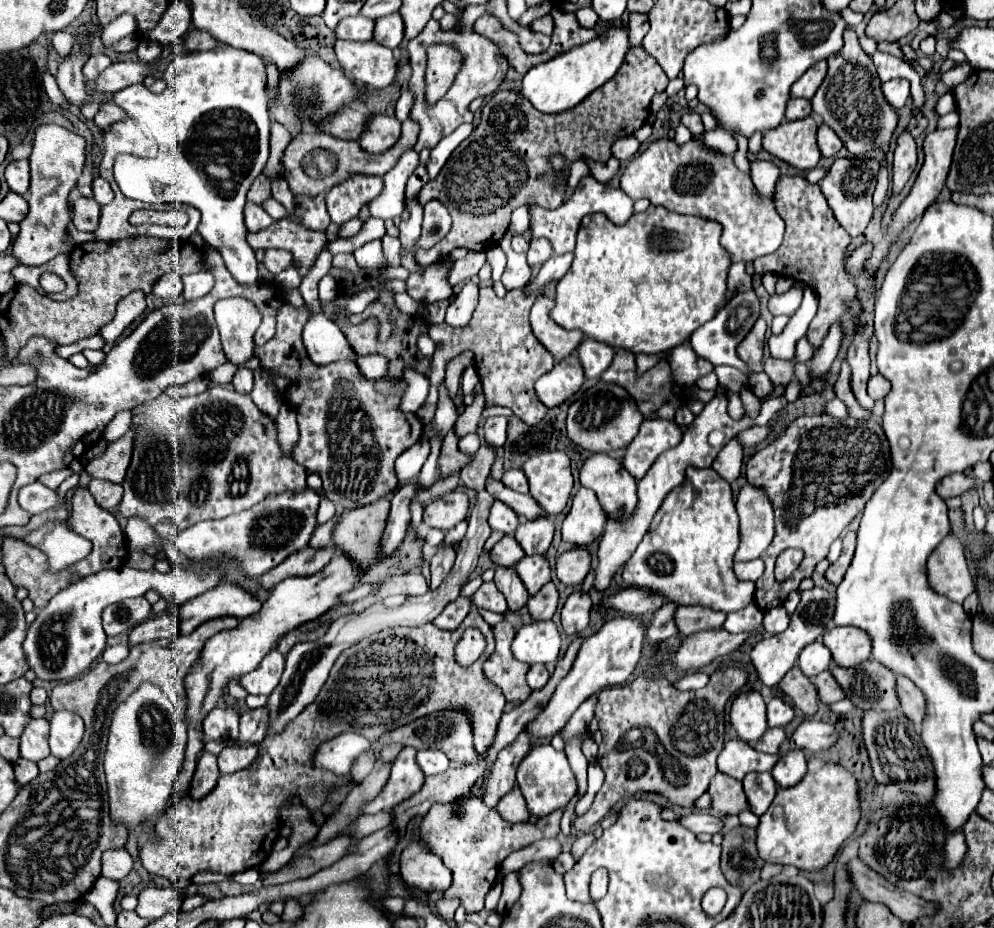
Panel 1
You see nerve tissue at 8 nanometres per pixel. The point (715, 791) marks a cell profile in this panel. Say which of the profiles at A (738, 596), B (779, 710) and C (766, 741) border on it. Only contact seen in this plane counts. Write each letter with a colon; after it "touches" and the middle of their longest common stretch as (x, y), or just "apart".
A: apart
B: apart
C: apart

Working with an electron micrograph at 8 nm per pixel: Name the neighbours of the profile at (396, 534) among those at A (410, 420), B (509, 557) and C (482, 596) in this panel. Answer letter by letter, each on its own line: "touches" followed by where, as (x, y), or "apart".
A: touches (394, 491)
B: apart
C: apart

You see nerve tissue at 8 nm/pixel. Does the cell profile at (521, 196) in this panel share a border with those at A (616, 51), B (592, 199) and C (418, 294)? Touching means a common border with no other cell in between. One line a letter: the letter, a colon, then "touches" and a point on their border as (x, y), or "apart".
A: touches (581, 100)
B: touches (546, 207)
C: touches (419, 264)

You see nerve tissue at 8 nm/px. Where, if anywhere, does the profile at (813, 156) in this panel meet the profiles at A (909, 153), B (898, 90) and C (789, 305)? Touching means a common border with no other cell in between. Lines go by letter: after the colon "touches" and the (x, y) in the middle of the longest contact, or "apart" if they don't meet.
A: apart
B: apart
C: apart

